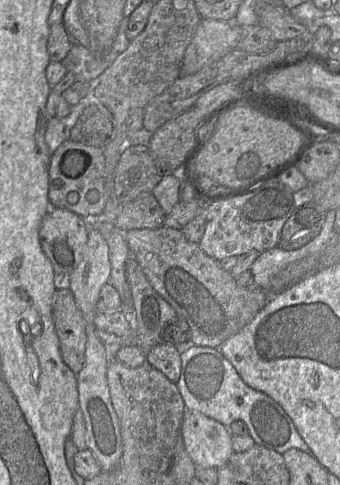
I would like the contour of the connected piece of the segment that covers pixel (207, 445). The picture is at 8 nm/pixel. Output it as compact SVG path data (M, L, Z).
M186 410L181 422L180 435L183 439L186 451L195 465L218 469L224 466L234 453L229 427L225 427L218 421L204 414Z

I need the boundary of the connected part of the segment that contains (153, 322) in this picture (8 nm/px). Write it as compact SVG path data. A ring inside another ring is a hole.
M130 256L126 263L126 277L135 311L135 346L151 350L162 341L165 324L178 317L175 309L152 287L138 262Z

